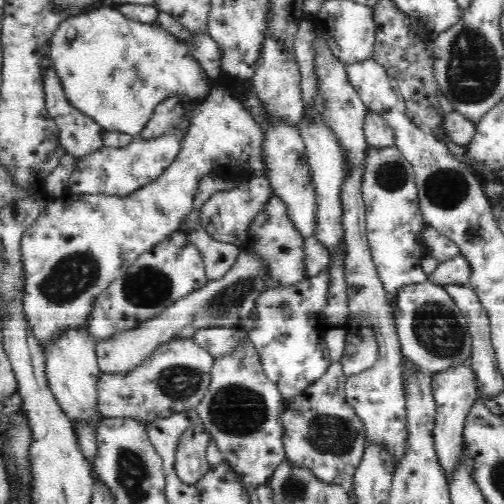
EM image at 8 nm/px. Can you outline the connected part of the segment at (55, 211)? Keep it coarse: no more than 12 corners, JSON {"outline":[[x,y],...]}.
{"outline":[[216,87],[175,161],[129,196],[53,197],[21,238],[49,347],[193,212],[198,182],[264,174],[263,132]]}

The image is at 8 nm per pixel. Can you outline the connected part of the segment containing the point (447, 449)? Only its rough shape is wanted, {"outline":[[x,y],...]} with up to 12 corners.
{"outline":[[470,359],[432,374],[434,449],[447,481],[478,401]]}

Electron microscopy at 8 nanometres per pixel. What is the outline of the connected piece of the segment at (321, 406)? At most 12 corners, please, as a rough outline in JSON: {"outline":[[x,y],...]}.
{"outline":[[339,361],[285,404],[285,458],[350,482],[366,429]]}

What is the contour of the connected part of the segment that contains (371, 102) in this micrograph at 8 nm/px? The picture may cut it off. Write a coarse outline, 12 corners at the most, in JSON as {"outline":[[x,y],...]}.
{"outline":[[373,59],[348,63],[347,80],[371,112],[400,107],[386,69]]}

